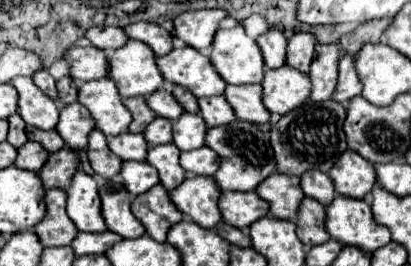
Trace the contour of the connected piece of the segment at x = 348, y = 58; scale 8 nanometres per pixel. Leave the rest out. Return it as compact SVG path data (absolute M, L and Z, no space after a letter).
M344 55L340 61L338 85L336 85L332 99L338 103L348 103L352 97L360 95L360 91L362 91L362 85L356 75L356 69L354 69L354 59L352 59L352 55Z

